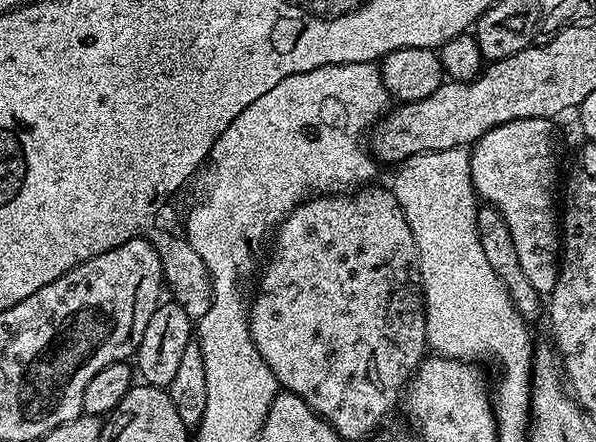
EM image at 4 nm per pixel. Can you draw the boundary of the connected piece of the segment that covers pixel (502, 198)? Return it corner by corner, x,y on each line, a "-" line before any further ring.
549,118
503,122
474,141
469,153
474,192
488,207
499,210
507,230
511,230
523,274
542,294
555,290
559,271
559,208
553,205
553,187
557,184
553,124

